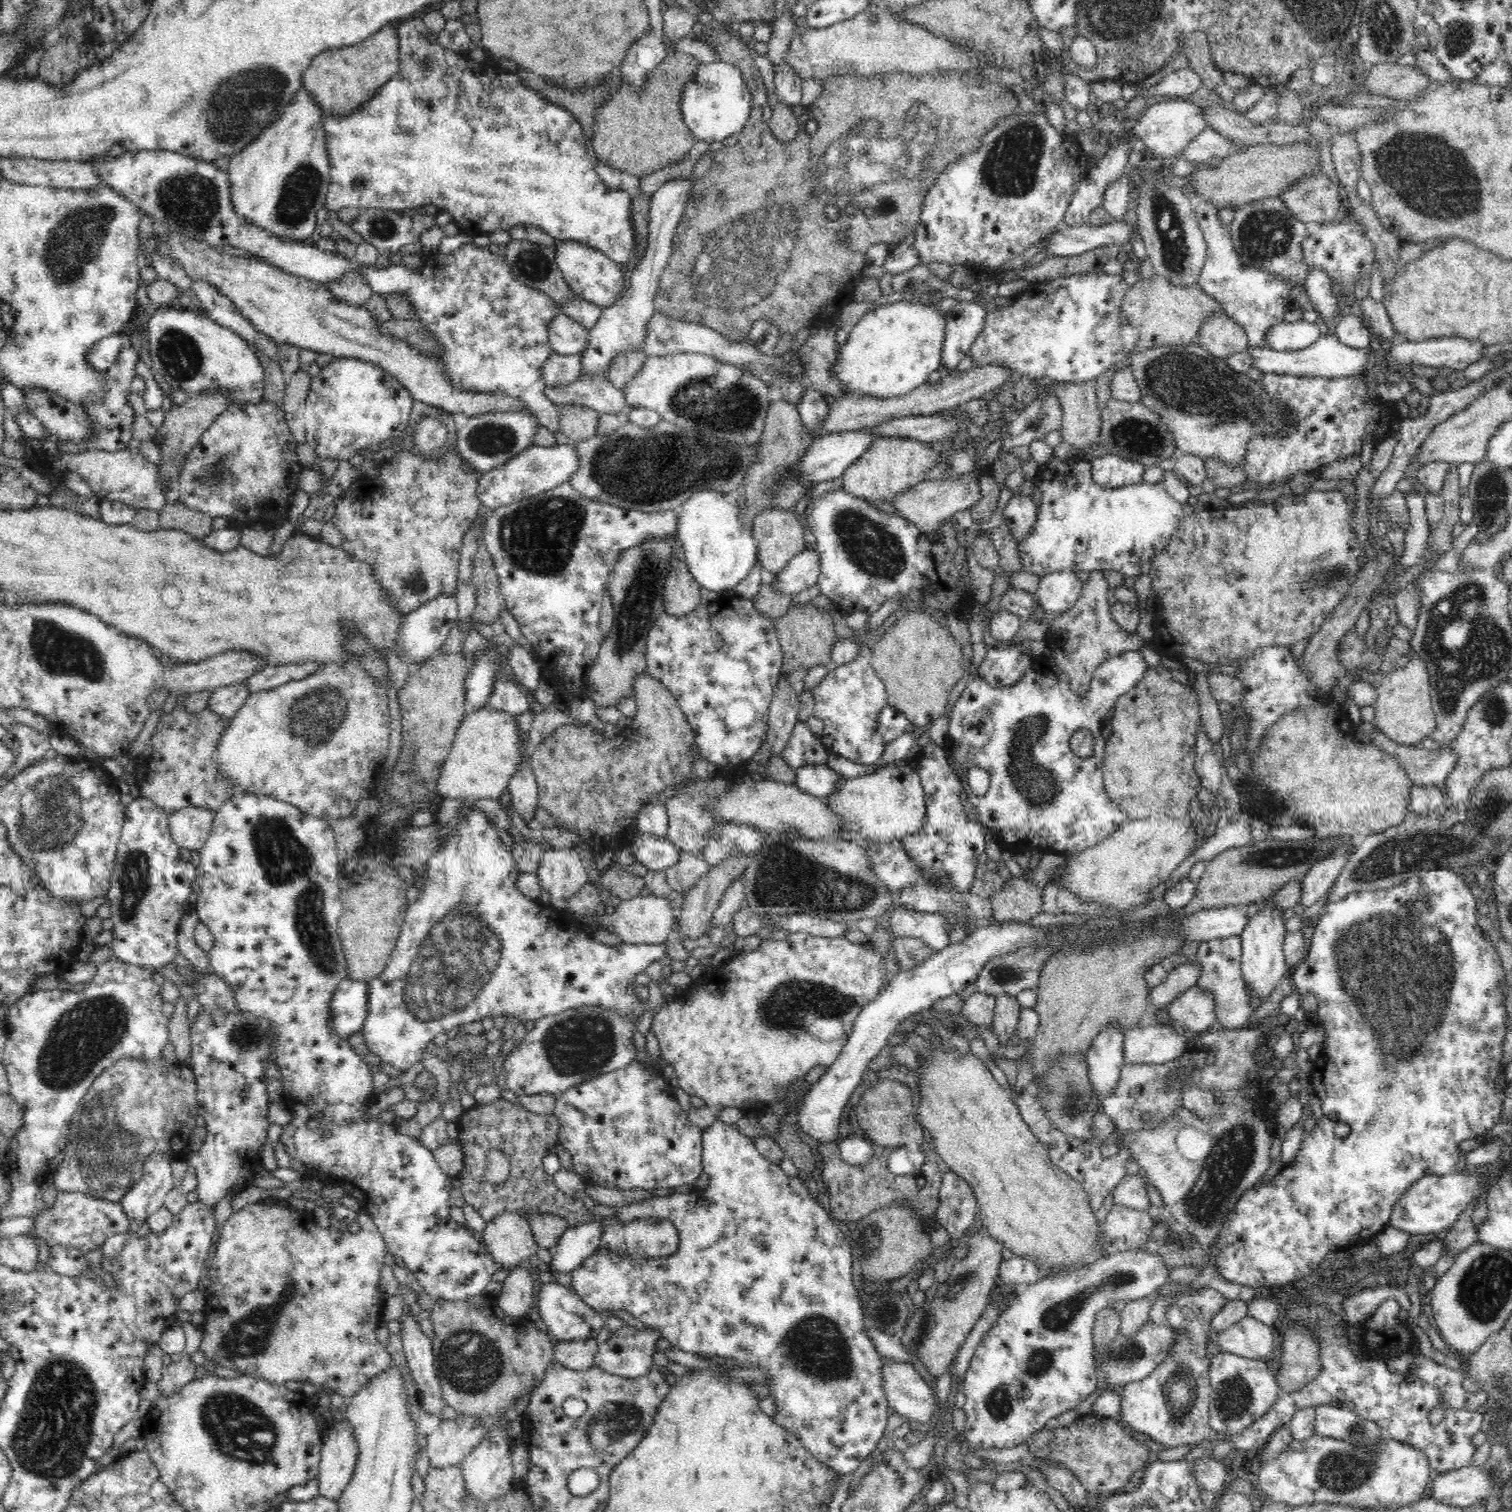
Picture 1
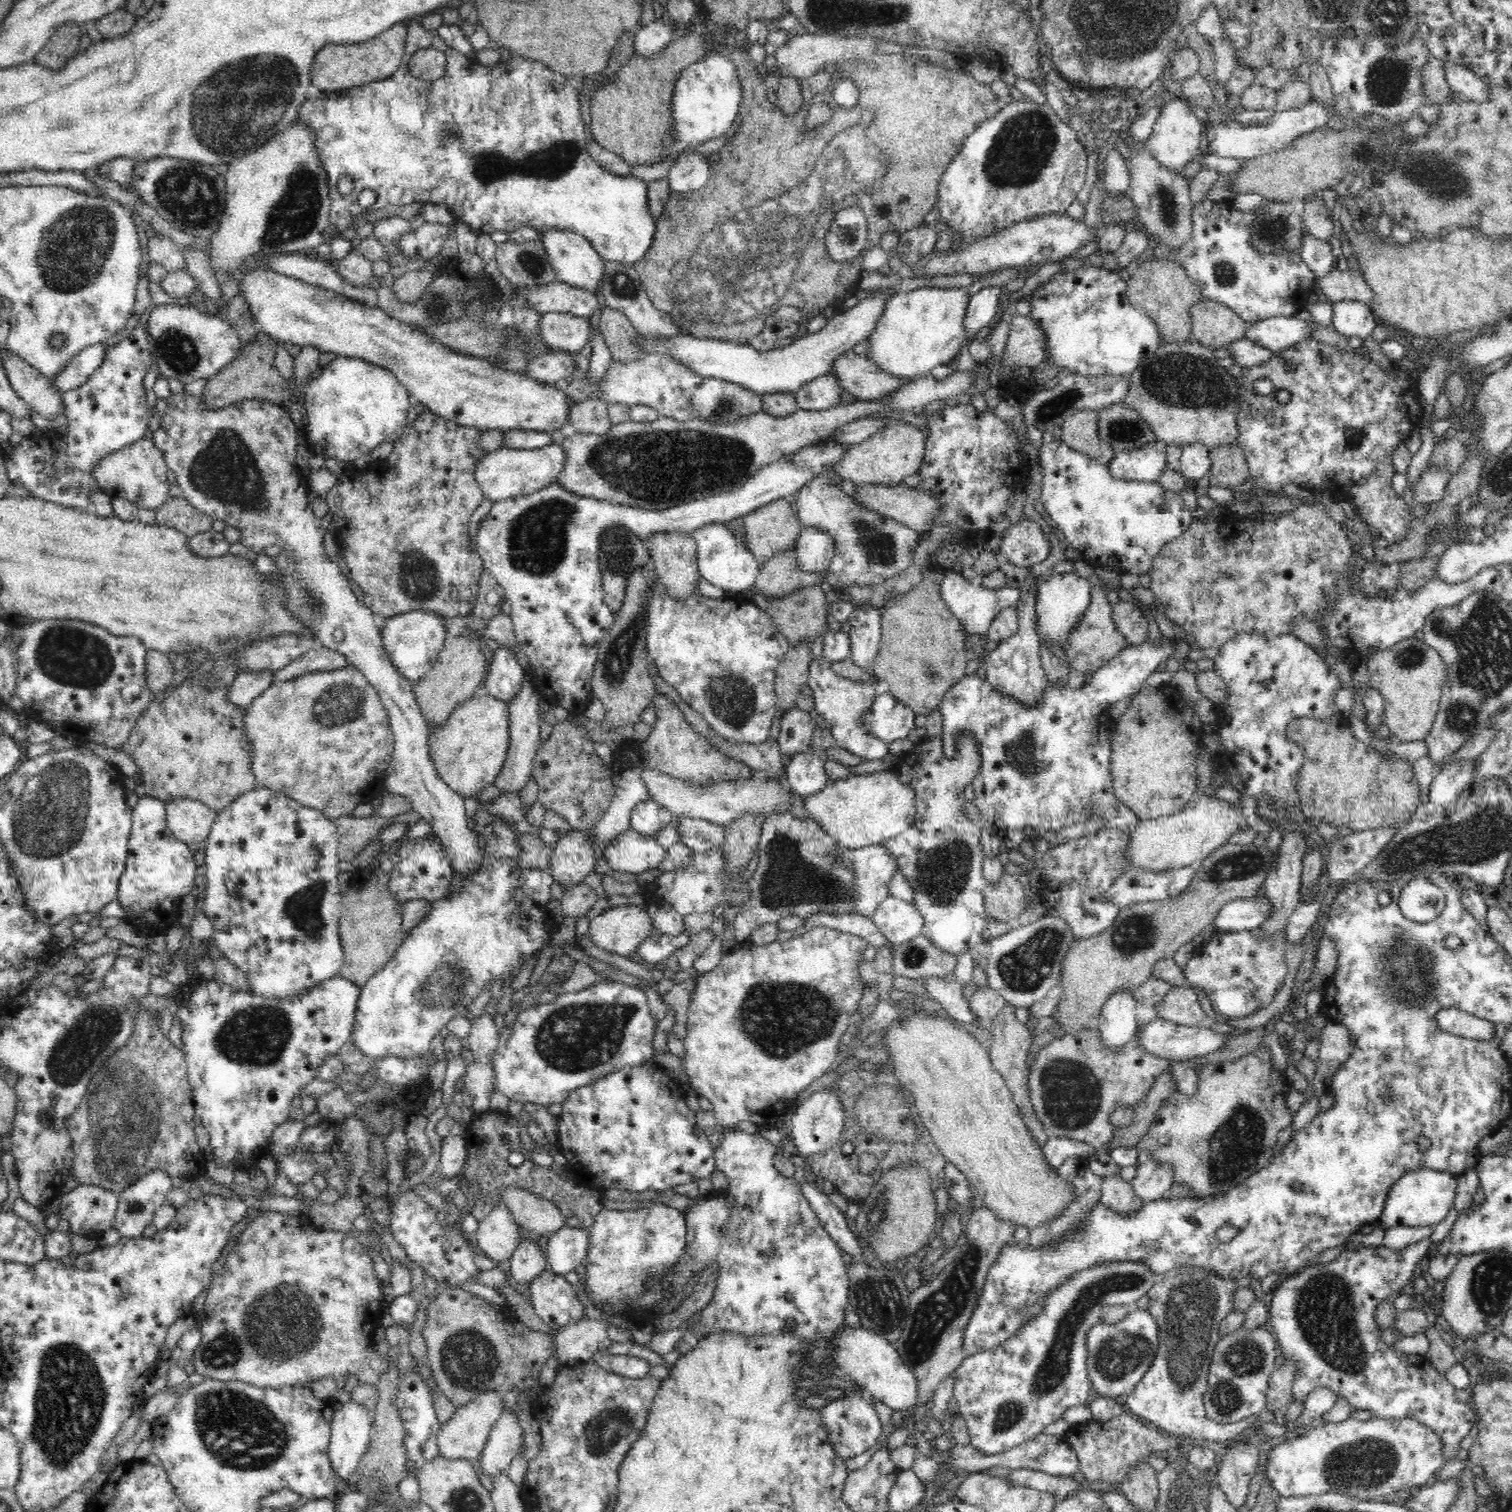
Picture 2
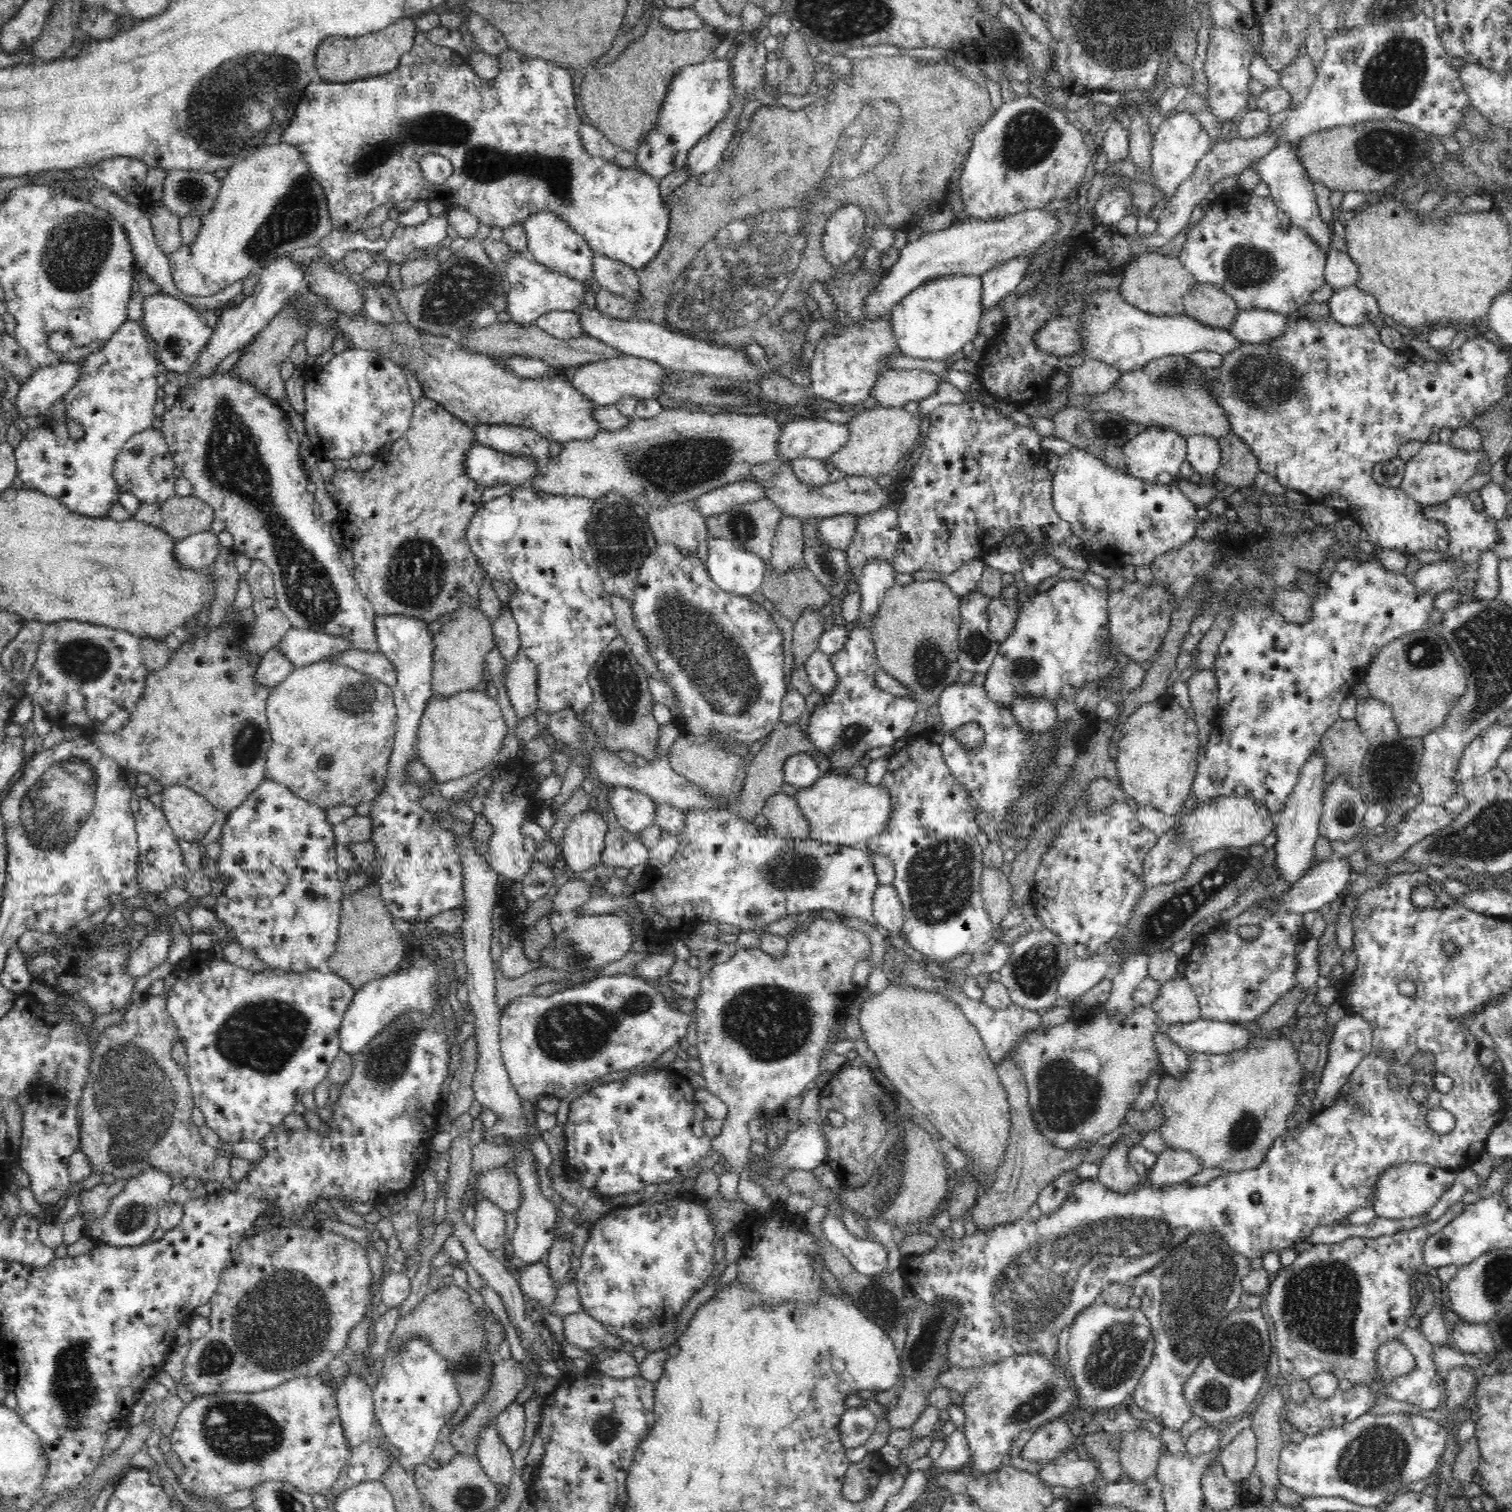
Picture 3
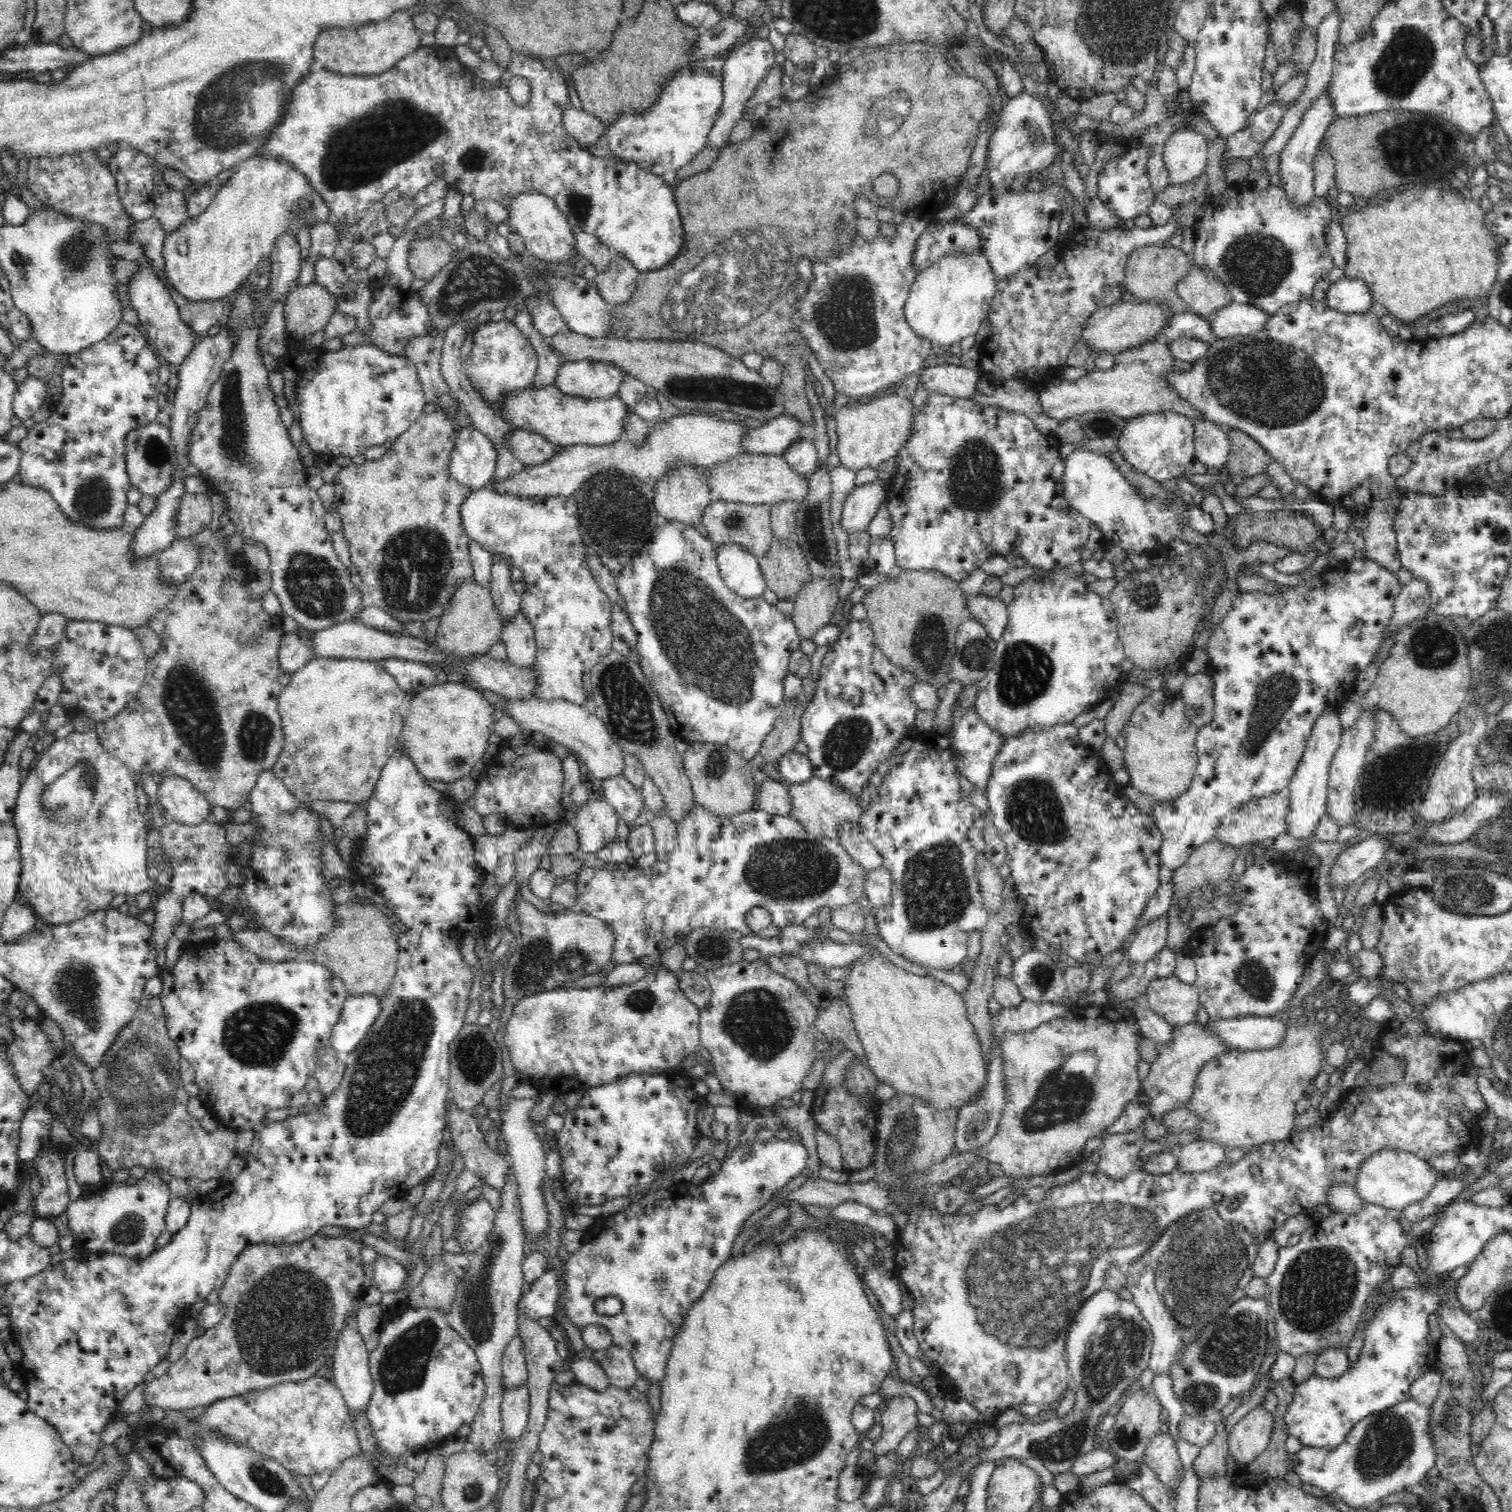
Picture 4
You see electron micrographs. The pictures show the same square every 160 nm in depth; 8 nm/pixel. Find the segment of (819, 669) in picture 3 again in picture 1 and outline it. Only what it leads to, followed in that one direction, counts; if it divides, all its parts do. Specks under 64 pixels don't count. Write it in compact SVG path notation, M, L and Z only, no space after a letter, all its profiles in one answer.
M860 644L860 655L851 664L832 668L814 689L814 717L822 720L820 737L833 756L842 756L858 764L874 764L885 749L884 739L878 735L878 718L887 705L887 692L872 667L872 651Z

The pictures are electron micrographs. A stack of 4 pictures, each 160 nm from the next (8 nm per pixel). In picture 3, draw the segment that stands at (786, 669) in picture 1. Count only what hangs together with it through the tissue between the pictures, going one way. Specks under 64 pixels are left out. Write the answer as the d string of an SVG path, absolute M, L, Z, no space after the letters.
M766 563L762 578L761 594L774 604L774 608L794 623L804 614L804 610L820 610L830 599L826 588L808 568L788 570L776 574Z

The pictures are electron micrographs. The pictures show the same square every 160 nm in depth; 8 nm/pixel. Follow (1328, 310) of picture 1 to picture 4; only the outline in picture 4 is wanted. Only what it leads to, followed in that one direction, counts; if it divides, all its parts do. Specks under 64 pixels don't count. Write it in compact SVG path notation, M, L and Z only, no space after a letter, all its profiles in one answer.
M1327 88L1320 94L1320 98L1314 101L1302 117L1300 126L1294 131L1286 146L1279 153L1280 157L1280 186L1284 189L1284 193L1288 195L1288 199L1292 199L1292 203L1296 203L1298 207L1302 205L1310 205L1316 198L1315 194L1315 172L1312 162L1316 156L1316 150L1321 144L1321 140L1325 134L1325 130L1329 124L1336 119L1333 104L1327 94Z

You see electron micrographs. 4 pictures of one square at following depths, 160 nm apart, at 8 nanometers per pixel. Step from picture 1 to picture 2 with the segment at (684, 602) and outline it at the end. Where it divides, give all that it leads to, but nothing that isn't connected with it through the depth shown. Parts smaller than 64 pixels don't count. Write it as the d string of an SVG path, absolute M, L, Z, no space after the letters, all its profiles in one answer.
M656 532L650 534L645 540L650 550L650 557L655 564L655 572L659 581L663 584L667 594L675 600L690 598L697 588L700 577L696 541L691 537L690 532Z

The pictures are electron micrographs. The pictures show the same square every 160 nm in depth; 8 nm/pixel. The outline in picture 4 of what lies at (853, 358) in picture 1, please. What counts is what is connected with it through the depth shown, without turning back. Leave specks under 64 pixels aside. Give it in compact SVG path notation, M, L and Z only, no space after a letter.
M983 251L948 254L917 274L905 301L904 315L911 329L932 346L956 349L960 340L975 337L980 324L987 319L997 284Z

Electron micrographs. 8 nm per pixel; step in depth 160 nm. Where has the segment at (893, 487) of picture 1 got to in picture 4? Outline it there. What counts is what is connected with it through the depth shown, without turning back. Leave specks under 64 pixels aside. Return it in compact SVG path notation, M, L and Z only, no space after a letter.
M882 393L866 404L850 402L834 412L838 435L838 457L841 465L848 470L874 468L878 470L882 462L896 458L898 452L908 442L912 434L915 409L911 400L903 393Z

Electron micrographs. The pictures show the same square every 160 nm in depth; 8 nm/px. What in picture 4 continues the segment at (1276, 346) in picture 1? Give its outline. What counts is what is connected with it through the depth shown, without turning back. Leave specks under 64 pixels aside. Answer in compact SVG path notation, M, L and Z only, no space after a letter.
M1233 302L1210 320L1210 327L1218 339L1250 336L1260 332L1270 318L1260 308Z

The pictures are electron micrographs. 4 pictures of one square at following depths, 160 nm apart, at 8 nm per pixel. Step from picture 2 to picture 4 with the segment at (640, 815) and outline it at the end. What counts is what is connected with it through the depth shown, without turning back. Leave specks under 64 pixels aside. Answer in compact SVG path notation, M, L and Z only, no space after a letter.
M618 774L602 781L602 794L626 824L634 824L644 808L641 790L632 786L627 775Z

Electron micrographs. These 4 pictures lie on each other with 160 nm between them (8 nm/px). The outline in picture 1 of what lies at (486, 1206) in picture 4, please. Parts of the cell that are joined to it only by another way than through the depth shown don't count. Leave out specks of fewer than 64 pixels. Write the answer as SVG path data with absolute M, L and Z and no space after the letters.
M508 1212L487 1221L480 1241L498 1267L507 1271L520 1267L524 1260L537 1262L539 1244L534 1241L528 1219L517 1213Z

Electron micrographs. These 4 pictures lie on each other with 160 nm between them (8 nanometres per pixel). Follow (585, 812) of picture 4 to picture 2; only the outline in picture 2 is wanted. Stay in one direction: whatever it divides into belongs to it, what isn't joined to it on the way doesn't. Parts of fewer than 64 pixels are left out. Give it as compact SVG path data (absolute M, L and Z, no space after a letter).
M572 829L560 836L551 852L548 868L553 882L565 888L584 882L584 878L594 871L598 853L585 831Z

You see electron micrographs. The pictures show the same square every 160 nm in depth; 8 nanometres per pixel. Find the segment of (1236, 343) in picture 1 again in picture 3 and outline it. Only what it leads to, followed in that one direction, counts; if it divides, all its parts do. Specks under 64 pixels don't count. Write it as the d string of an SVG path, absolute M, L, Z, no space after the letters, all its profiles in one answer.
M1197 282L1184 294L1185 314L1204 326L1230 328L1239 310L1233 298L1211 284Z

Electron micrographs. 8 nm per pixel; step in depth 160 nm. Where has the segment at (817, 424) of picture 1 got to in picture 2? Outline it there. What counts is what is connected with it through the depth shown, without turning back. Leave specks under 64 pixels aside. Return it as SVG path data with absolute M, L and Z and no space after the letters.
M824 374L800 387L795 393L799 409L823 411L844 402L845 390L833 374Z

